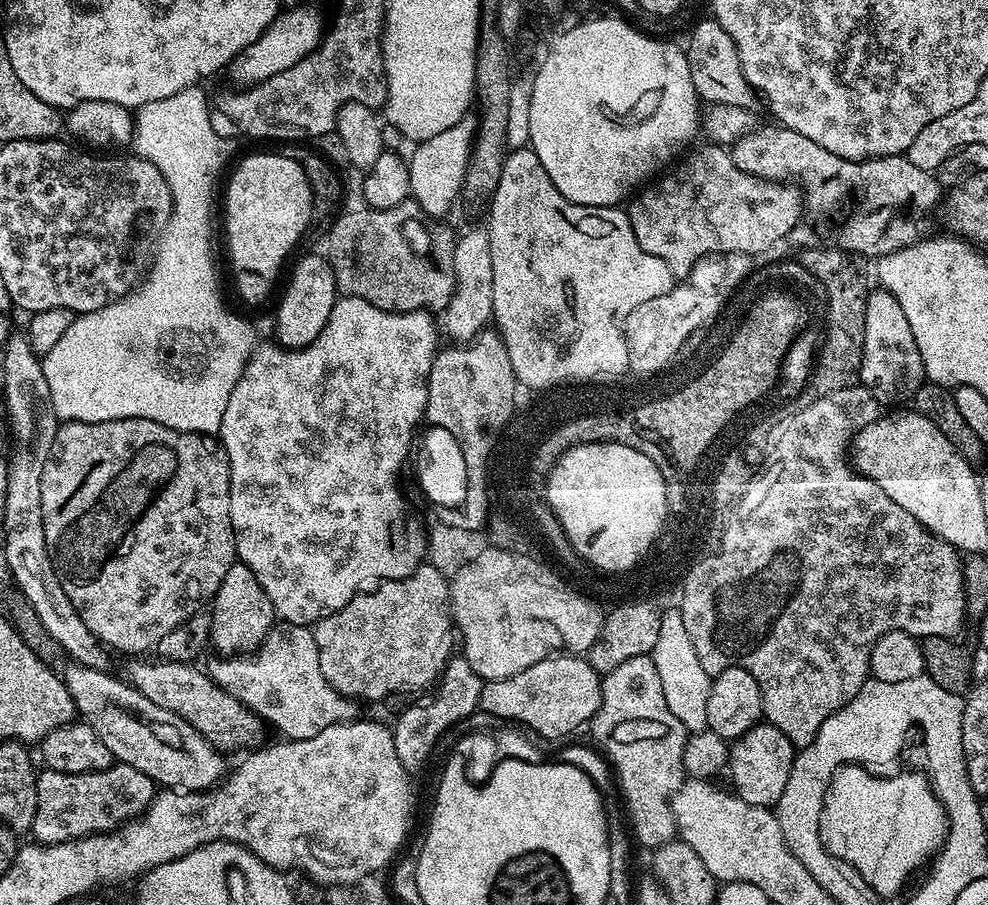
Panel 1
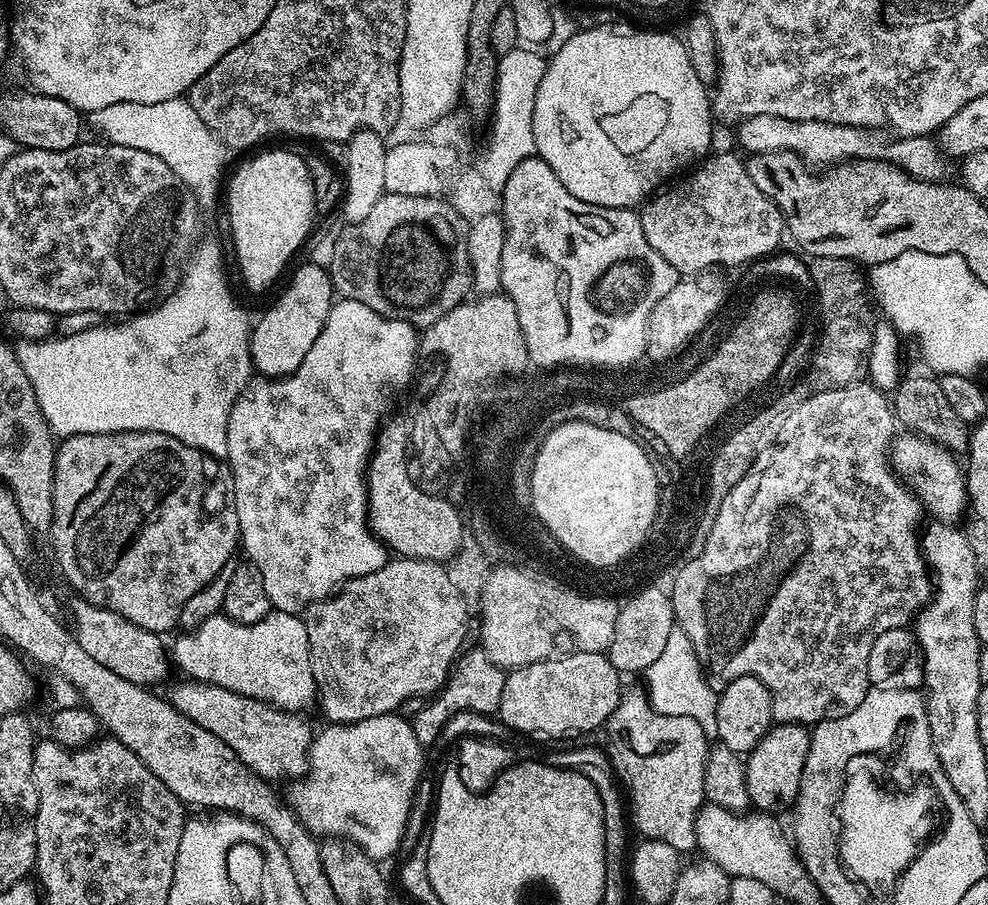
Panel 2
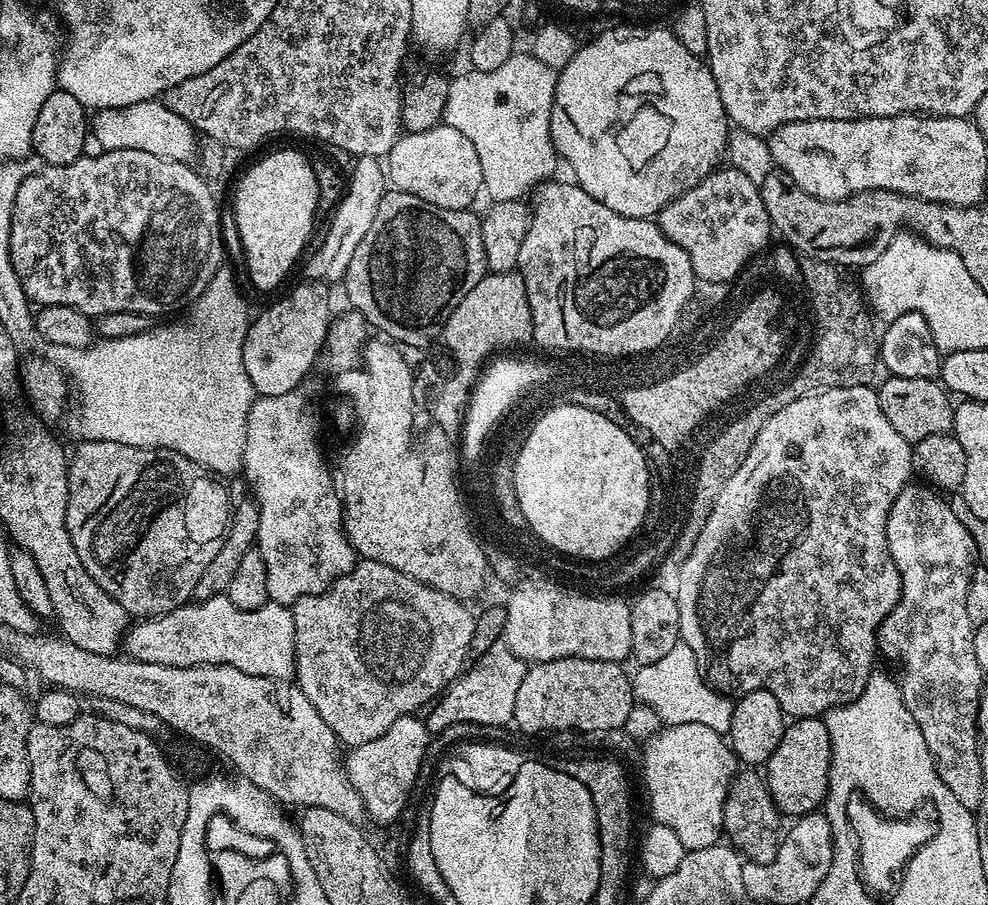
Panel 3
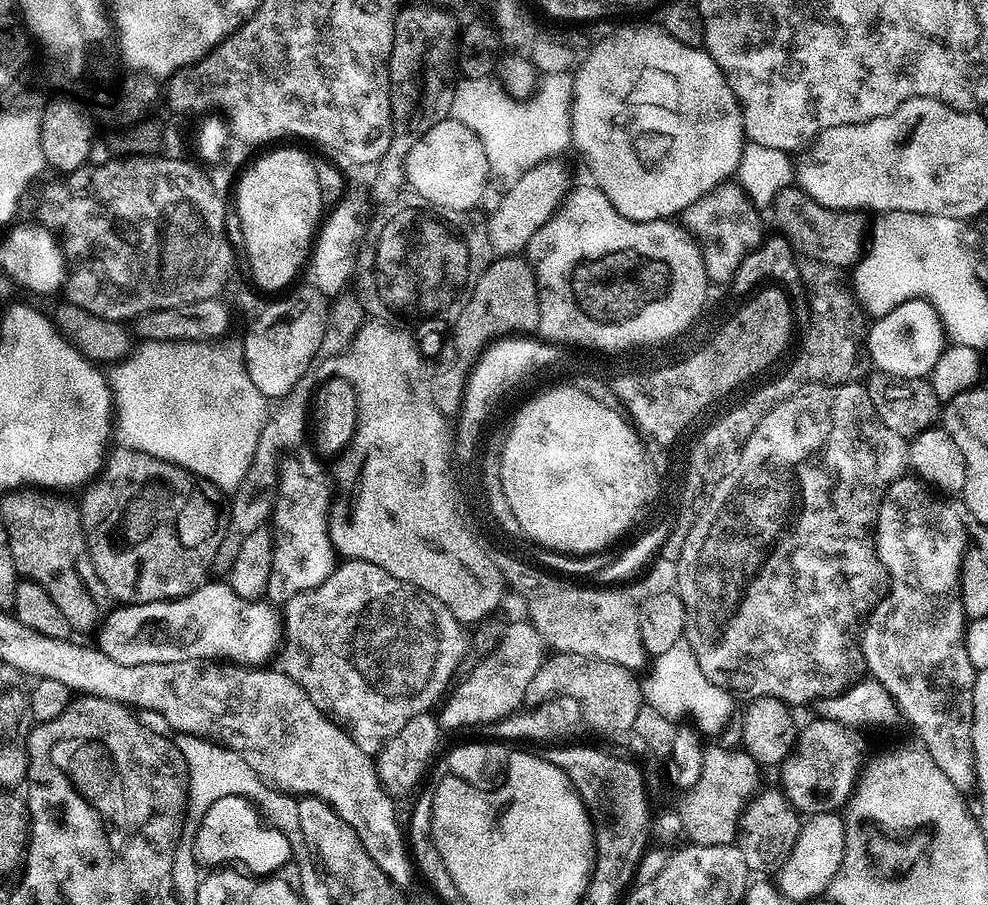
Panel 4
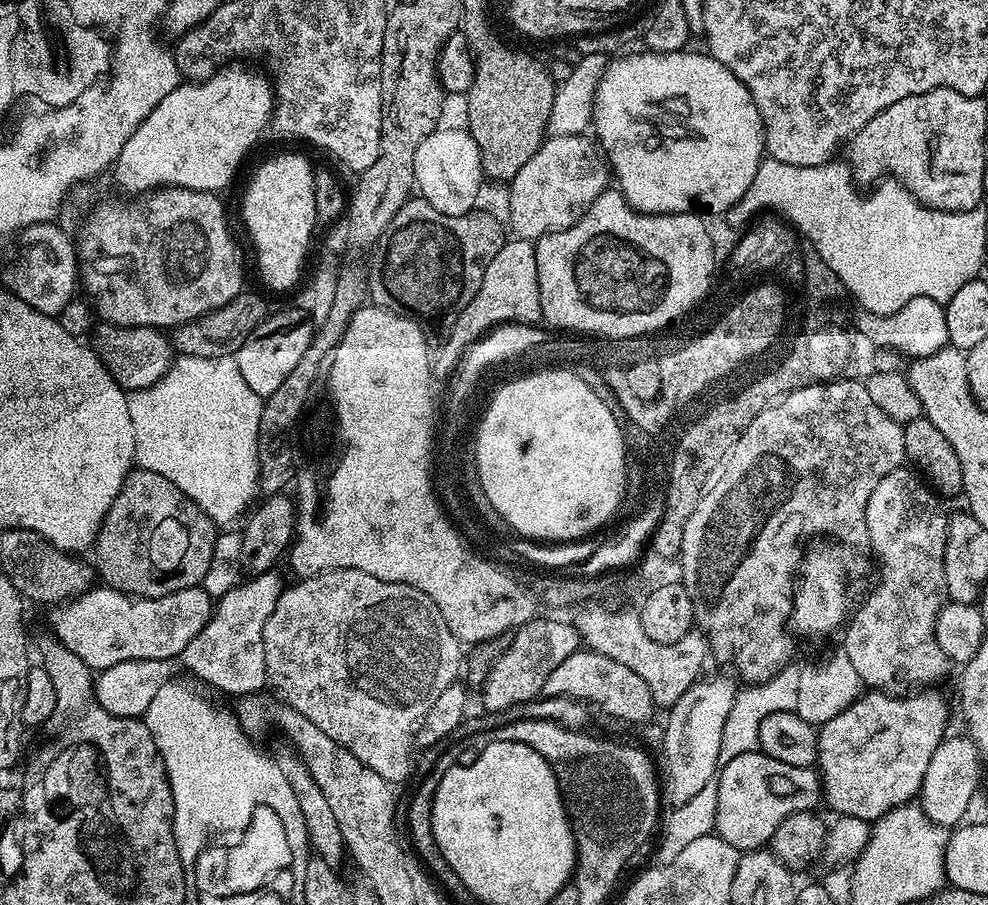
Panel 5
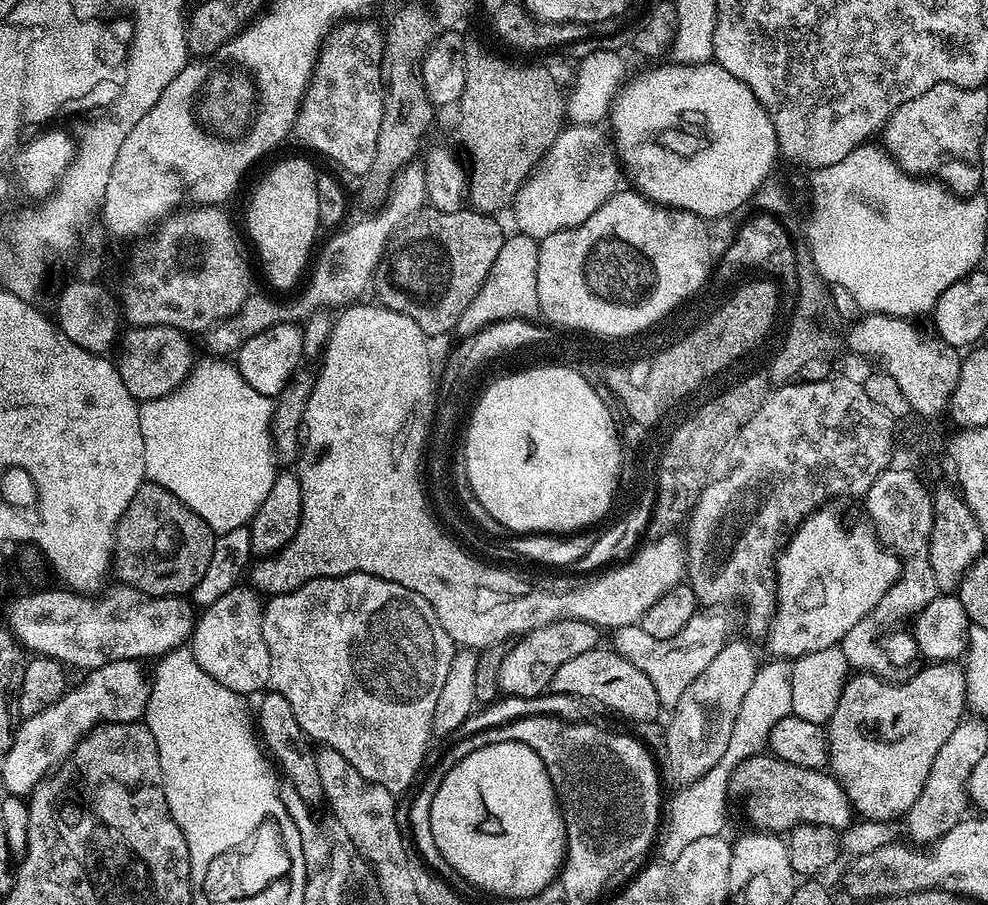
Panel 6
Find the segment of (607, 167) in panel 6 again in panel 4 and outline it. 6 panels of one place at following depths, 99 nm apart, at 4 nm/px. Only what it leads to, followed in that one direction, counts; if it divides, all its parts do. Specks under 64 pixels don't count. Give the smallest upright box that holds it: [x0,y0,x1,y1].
[486,158,570,256]

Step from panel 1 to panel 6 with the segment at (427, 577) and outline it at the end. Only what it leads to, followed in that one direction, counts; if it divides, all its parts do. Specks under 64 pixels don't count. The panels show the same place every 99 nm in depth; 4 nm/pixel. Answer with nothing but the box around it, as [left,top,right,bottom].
[262,572,458,794]

